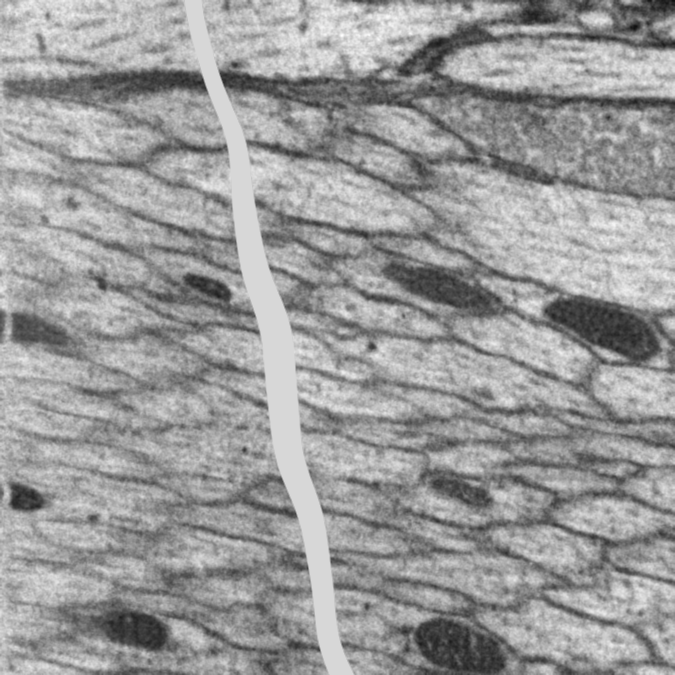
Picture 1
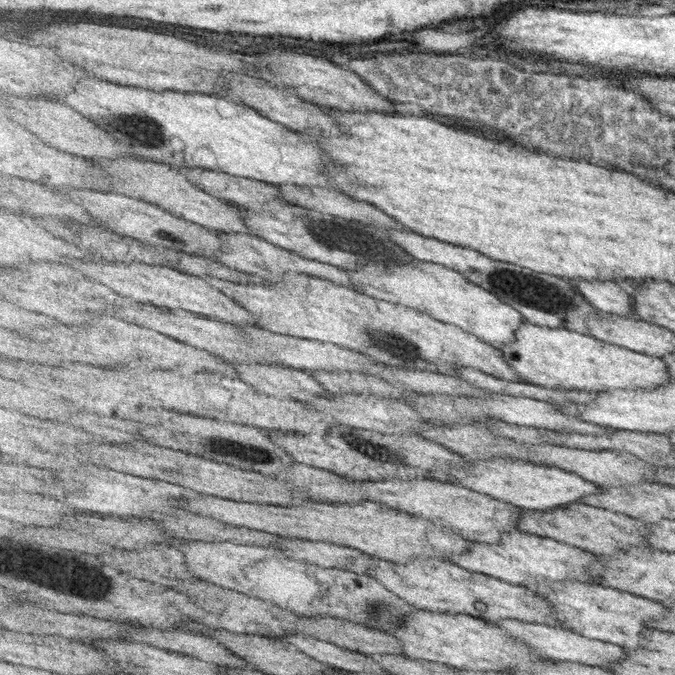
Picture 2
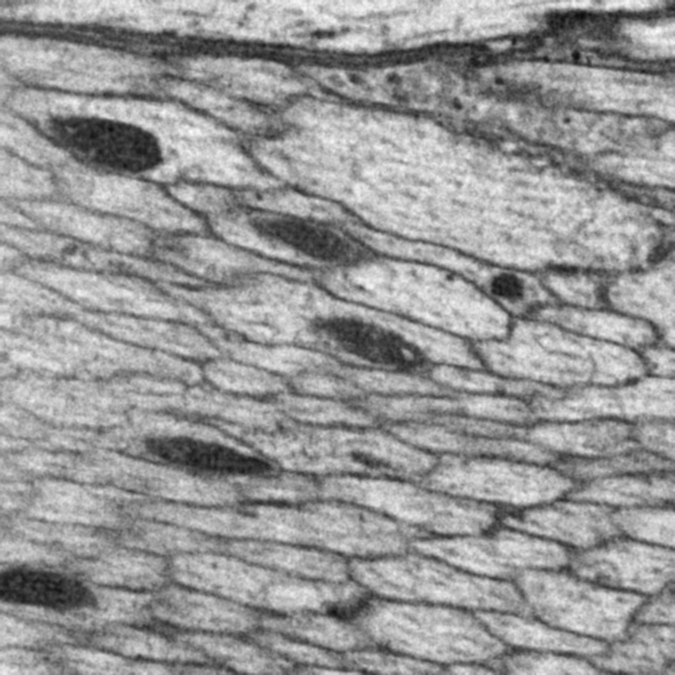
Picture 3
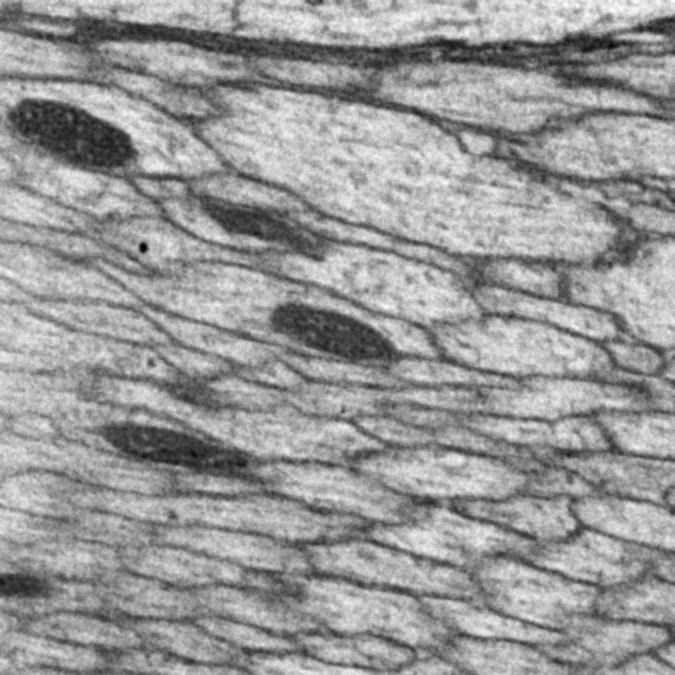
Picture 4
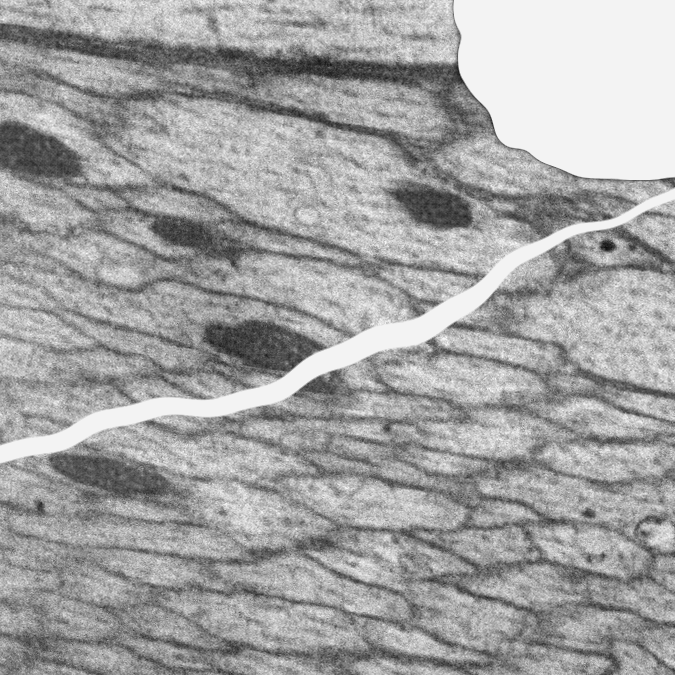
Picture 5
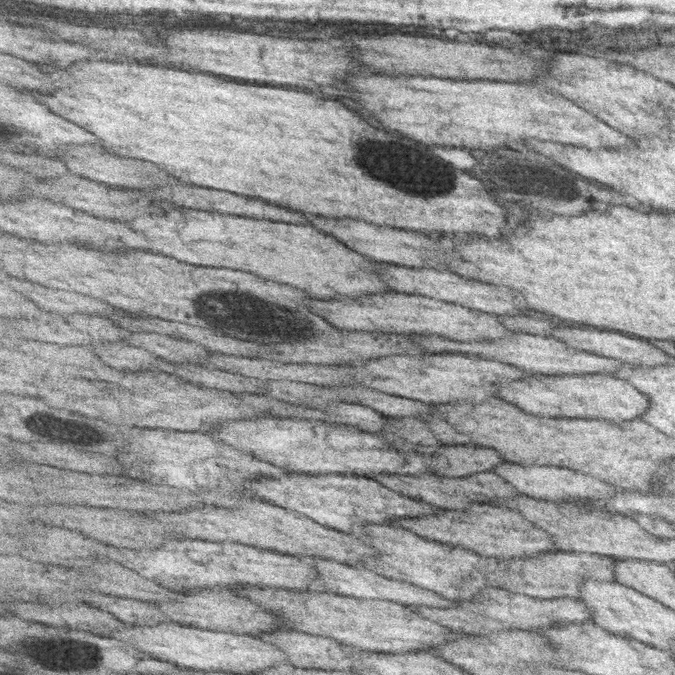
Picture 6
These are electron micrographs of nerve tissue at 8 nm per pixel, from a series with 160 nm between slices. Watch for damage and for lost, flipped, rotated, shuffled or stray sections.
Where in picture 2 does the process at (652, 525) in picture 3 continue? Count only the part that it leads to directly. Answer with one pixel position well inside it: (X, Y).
(674, 536)

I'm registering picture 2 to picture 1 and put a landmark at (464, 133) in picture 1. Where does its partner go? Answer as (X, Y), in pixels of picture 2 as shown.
(429, 101)

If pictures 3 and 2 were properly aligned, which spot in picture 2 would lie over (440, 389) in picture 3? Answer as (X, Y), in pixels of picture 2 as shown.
(426, 380)

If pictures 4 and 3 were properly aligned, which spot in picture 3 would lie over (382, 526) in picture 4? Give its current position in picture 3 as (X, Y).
(382, 526)

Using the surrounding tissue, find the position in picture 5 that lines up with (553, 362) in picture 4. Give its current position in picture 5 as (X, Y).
(538, 403)

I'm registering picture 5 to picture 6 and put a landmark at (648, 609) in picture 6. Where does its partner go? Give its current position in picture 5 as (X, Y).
(639, 658)

